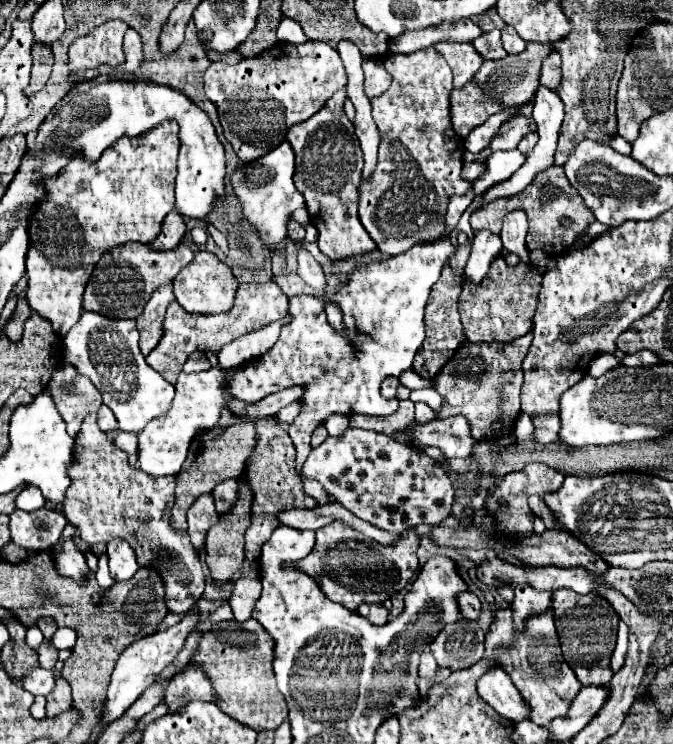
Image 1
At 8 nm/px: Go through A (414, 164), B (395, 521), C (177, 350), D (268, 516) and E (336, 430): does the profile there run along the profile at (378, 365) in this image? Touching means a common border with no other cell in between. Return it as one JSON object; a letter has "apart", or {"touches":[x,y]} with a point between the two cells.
{"A":{"touches":[420,243]},"B":{"touches":[305,460]},"C":{"touches":[288,305]},"D":{"touches":[295,453]},"E":{"touches":[336,413]}}

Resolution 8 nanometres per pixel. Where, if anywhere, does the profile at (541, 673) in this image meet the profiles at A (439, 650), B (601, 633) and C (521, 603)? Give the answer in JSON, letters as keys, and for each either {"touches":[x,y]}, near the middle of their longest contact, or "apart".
{"A":{"touches":[484,643]},"B":{"touches":[561,649]},"C":{"touches":[527,620]}}

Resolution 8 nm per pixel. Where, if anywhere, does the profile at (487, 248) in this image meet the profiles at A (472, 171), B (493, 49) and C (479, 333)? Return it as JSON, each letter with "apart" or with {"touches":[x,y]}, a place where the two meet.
{"A":"apart","B":"apart","C":{"touches":[486,274]}}

